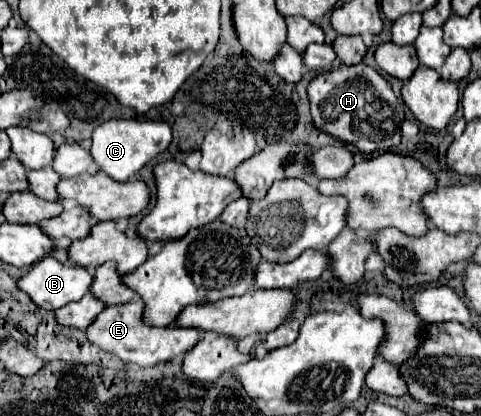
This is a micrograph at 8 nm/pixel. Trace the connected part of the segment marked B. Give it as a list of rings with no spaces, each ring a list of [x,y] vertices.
[[[46,256],[38,260],[28,274],[24,274],[18,282],[18,288],[30,296],[32,302],[46,310],[58,310],[70,302],[80,300],[84,294],[88,294],[88,288],[92,284],[92,274],[86,268],[72,266],[72,264],[60,264],[56,258]]]

